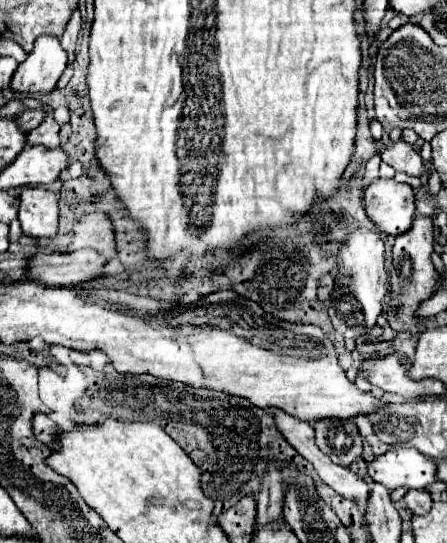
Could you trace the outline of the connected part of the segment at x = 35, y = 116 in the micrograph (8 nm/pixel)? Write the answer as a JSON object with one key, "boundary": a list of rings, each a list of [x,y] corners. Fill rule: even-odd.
{"boundary":[[[25,110],[19,118],[17,118],[17,126],[23,132],[31,132],[33,128],[37,128],[43,120],[43,110]]]}

